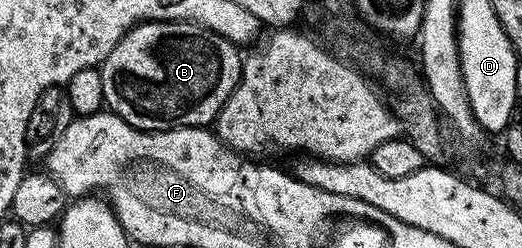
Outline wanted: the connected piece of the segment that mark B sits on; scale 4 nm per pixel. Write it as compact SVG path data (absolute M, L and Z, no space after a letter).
M141 21L129 29L98 68L104 104L111 112L135 129L165 133L167 129L203 129L215 122L240 81L242 53L222 35L193 21Z

